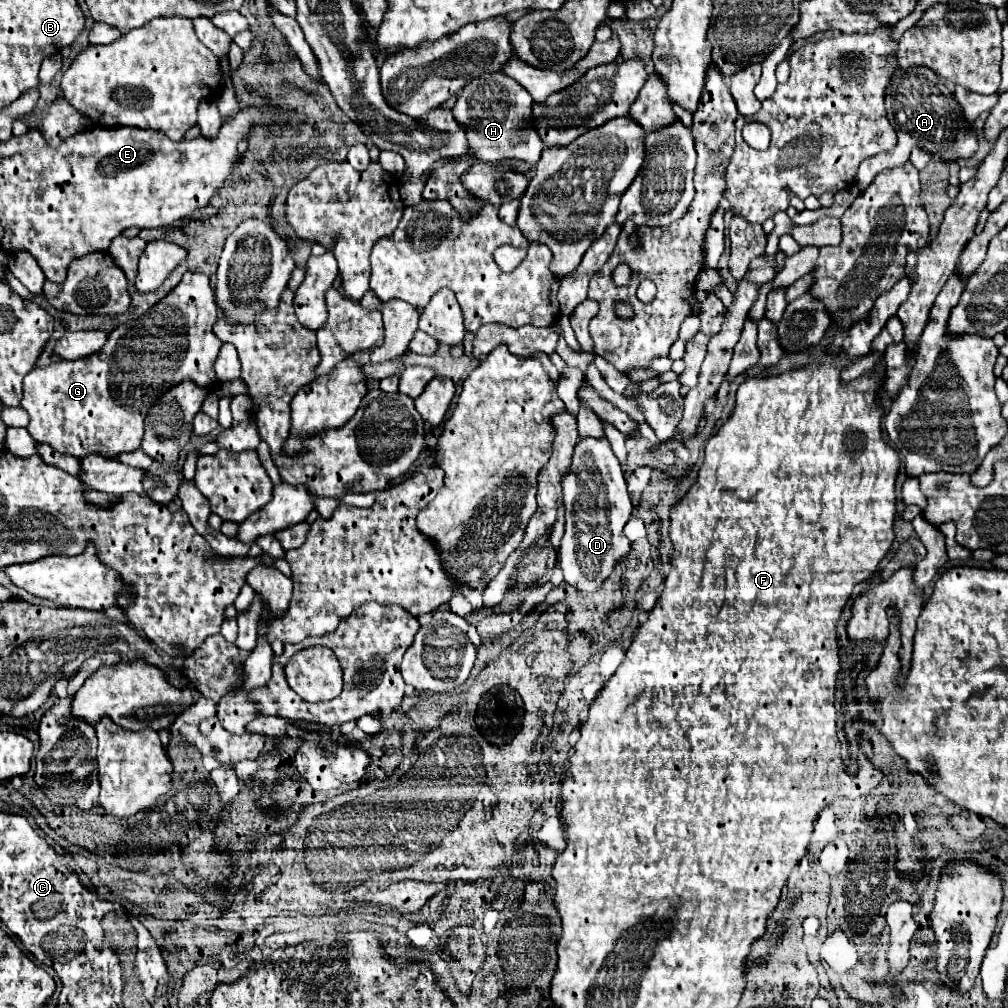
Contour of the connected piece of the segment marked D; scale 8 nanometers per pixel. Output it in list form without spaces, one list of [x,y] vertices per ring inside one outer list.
[[[606,438],[604,440],[578,440],[574,448],[574,456],[572,456],[572,472],[564,476],[562,488],[564,488],[564,504],[566,504],[566,532],[558,548],[560,568],[564,574],[564,582],[574,586],[580,596],[588,596],[590,592],[596,592],[610,578],[614,566],[630,554],[630,546],[632,546],[630,540],[622,532],[626,522],[630,520],[632,502],[626,490],[624,470],[618,458],[614,456]]]

